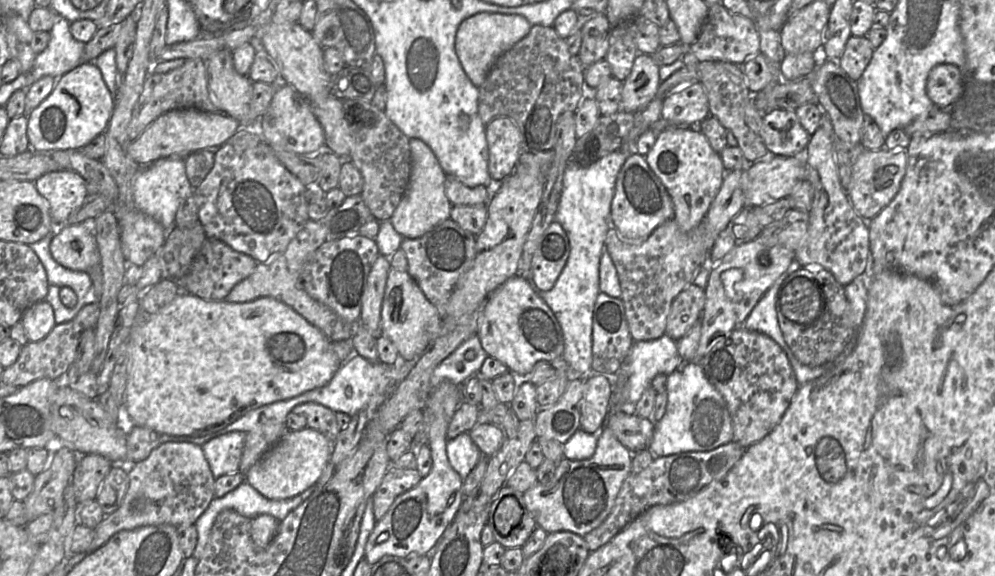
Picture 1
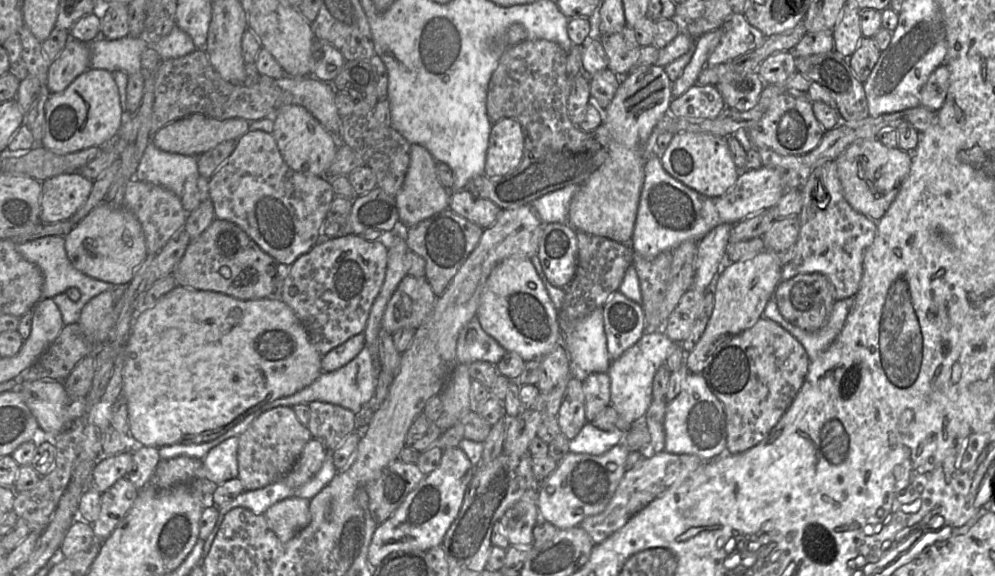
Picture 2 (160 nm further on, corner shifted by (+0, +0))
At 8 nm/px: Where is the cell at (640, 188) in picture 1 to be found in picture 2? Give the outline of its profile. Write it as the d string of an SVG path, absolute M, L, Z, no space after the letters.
M650 155L646 159L644 172L635 227L629 245L634 252L646 259L652 259L665 251L673 251L685 241L700 241L720 224L735 225L751 215L773 209L786 192L779 172L765 166L742 170L732 189L719 197L705 196L672 177L663 168L657 155Z

